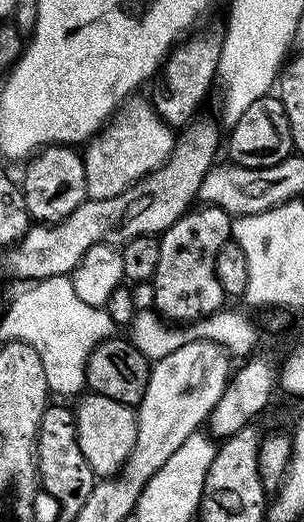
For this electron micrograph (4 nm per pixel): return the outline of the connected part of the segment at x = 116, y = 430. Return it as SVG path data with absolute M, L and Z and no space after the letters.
M90 392L84 393L79 400L79 406L76 405L74 411L81 452L85 452L85 460L89 460L89 468L93 468L96 476L100 479L114 478L123 469L133 452L133 446L137 444L136 407Z

